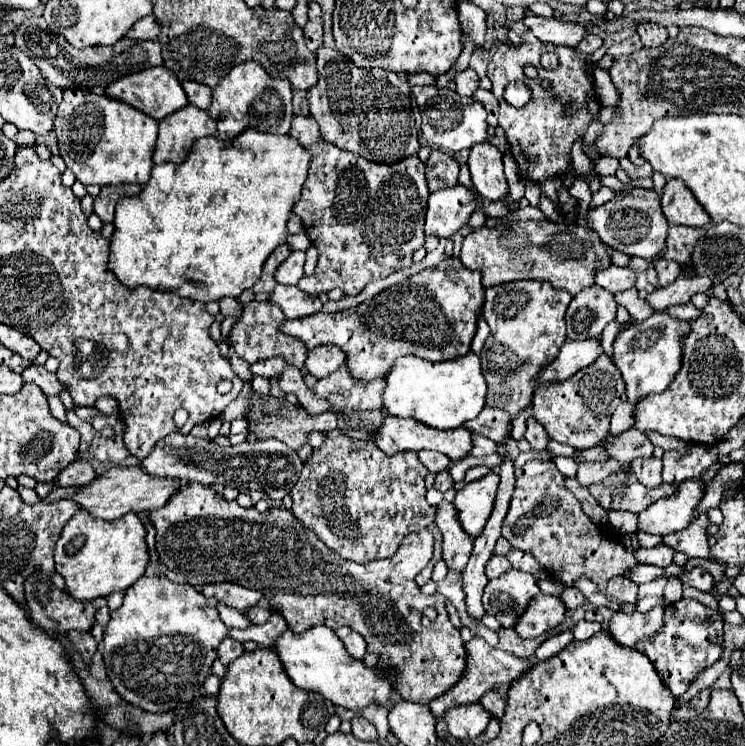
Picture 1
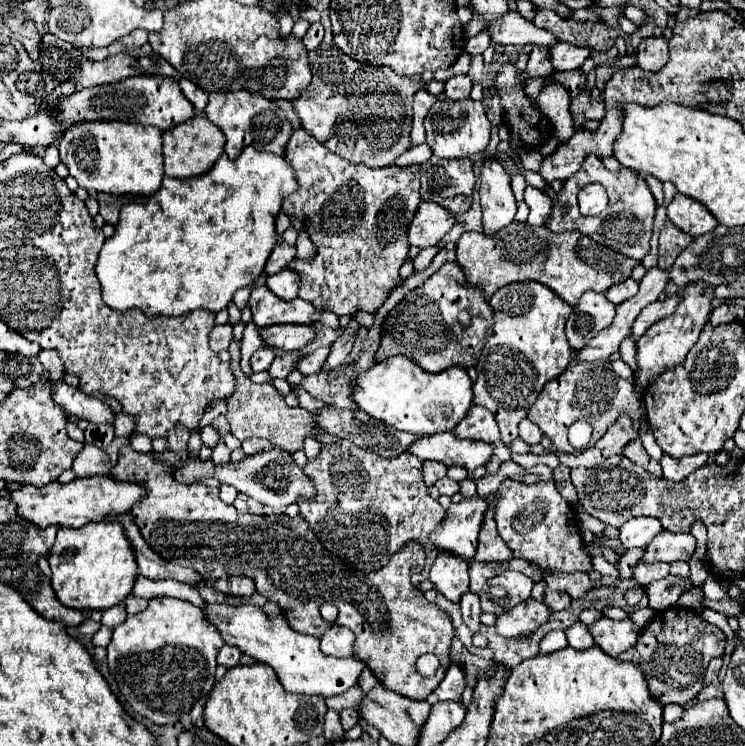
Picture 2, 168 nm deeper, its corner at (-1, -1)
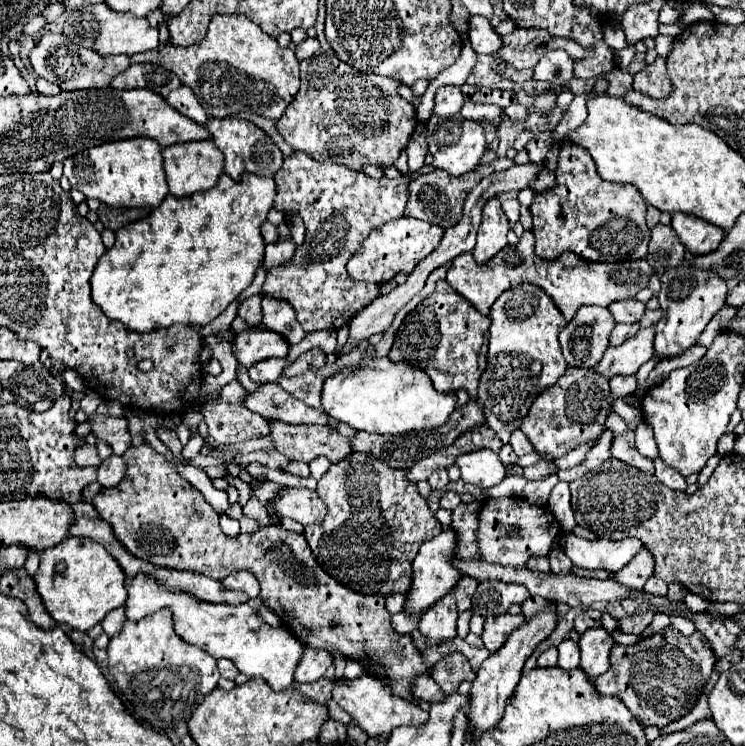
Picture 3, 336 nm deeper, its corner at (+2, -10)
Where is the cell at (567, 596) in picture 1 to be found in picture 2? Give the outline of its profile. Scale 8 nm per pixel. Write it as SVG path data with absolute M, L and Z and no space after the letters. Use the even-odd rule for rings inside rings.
M546 588L546 592L544 592L544 604L546 604L552 612L568 608L568 606L570 606L570 600L572 600L572 598L570 598L566 592L556 592L556 590L550 590L550 588Z

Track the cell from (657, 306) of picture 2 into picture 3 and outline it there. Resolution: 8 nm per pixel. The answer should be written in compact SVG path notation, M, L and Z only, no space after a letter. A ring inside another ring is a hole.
M655 325L641 327L627 343L609 347L595 369L607 379L613 375L635 375L637 369L653 357L653 335Z

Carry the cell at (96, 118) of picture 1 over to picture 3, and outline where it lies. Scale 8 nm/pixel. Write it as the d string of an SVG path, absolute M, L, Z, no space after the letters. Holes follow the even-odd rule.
M149 137L121 139L91 147L63 161L63 175L71 187L87 199L97 199L109 207L157 207L167 197L161 147Z

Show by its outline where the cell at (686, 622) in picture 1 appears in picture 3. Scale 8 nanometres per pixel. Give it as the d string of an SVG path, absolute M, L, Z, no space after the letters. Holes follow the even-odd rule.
M667 627L657 635L639 639L635 645L613 647L611 669L595 679L595 687L601 695L619 695L645 727L657 725L661 729L691 711L709 681L715 661L717 657L703 633L695 631L685 637Z

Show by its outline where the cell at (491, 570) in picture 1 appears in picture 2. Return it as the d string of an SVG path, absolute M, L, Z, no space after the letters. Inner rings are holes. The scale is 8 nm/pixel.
M470 562L470 592L478 592L488 578L496 576L500 570L500 564L482 564L482 562Z

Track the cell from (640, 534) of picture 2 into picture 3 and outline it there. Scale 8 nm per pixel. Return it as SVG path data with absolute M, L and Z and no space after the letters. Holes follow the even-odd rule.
M567 533L565 555L573 561L573 565L589 569L589 571L593 569L619 571L633 559L633 555L641 547L643 543L637 537L627 537L621 541L611 541L611 539L587 541L579 535Z

